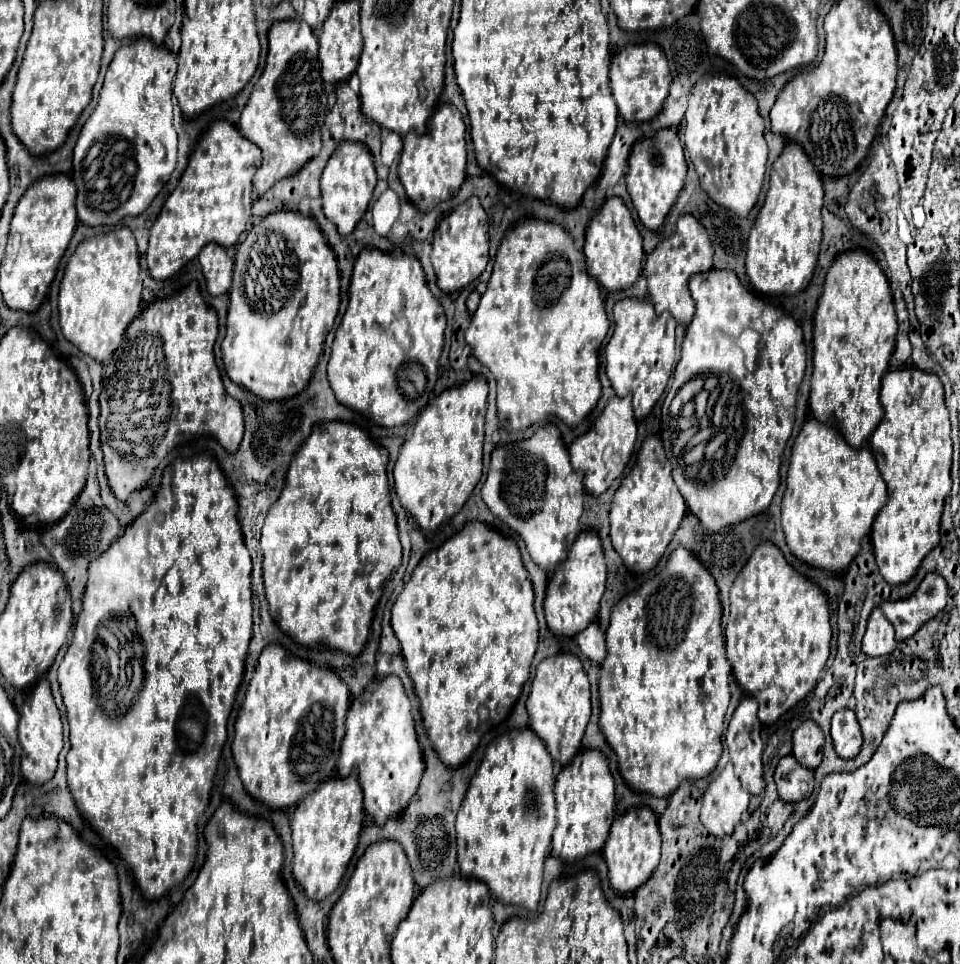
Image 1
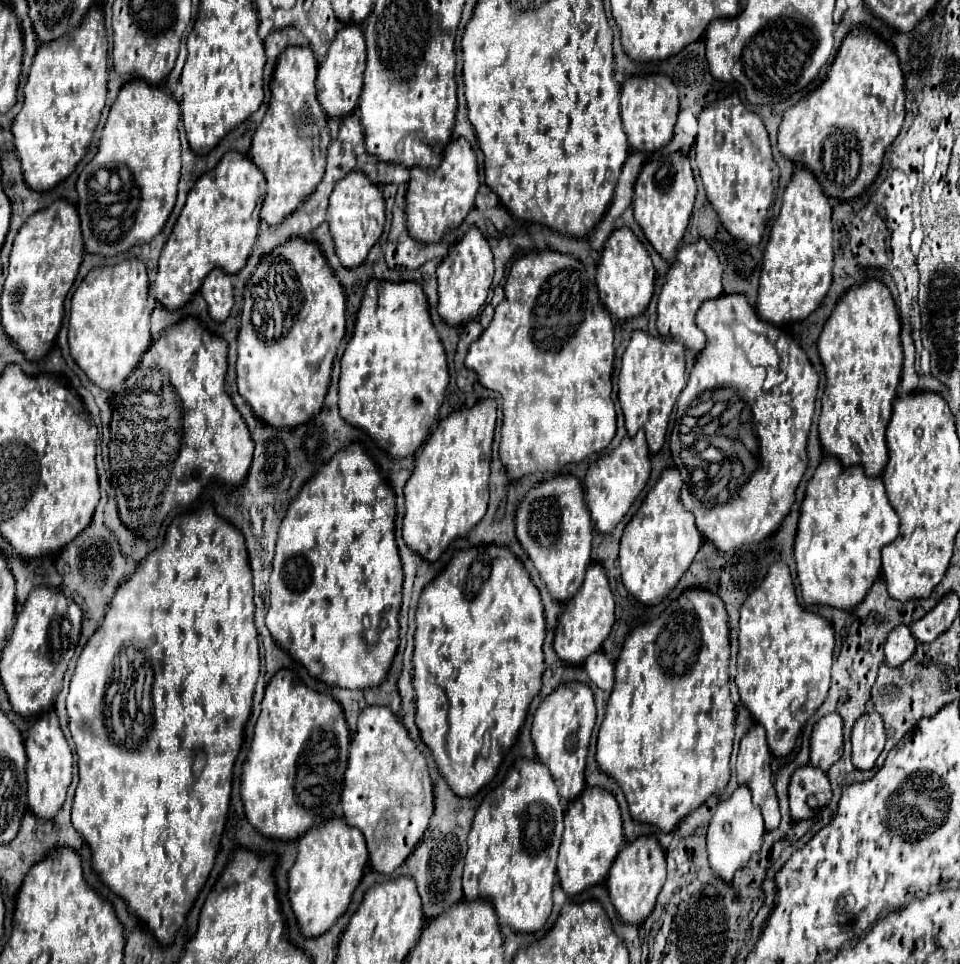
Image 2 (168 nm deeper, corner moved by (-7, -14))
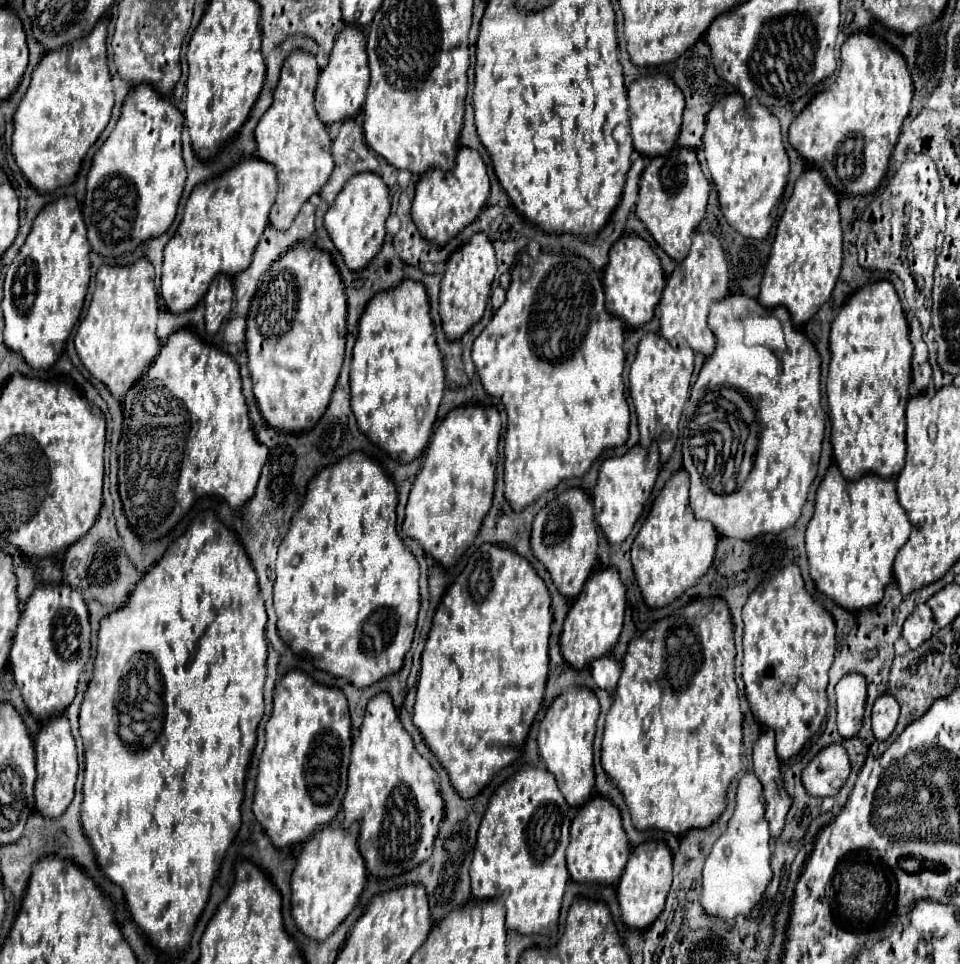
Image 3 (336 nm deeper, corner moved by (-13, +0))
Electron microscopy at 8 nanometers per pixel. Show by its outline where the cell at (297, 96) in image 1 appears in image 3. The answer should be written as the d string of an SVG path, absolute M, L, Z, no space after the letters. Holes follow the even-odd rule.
M292 53L284 61L274 91L274 103L264 113L254 131L258 157L272 163L278 173L278 195L270 211L270 225L280 231L292 225L300 207L322 189L322 185L334 171L328 129L314 109L314 89L318 73L320 69L312 53Z

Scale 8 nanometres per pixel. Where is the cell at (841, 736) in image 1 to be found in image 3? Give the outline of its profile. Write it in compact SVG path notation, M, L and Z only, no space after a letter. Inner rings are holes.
M884 693L876 699L874 707L872 707L872 733L878 741L886 741L898 721L898 703L892 695Z

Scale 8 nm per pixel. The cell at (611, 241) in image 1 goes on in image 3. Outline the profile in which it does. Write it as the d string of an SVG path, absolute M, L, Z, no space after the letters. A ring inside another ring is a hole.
M624 233L616 245L610 249L610 261L604 273L604 293L606 293L606 309L608 313L616 313L628 323L628 327L640 327L648 323L654 315L654 307L660 301L664 289L664 271L660 267L660 259L654 249L634 233Z

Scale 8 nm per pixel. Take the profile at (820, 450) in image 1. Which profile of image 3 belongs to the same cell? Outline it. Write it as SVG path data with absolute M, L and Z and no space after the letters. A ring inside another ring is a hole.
M832 463L816 491L814 515L806 527L806 555L810 565L810 575L824 595L836 601L840 607L850 611L860 611L872 607L882 599L884 587L892 581L892 561L898 549L906 543L910 535L910 519L898 503L894 479L882 479L876 473L862 475L860 479L848 481L836 463Z

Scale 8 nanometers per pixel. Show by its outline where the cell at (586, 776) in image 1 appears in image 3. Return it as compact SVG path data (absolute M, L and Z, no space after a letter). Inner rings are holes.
M594 795L584 809L578 809L570 827L570 845L566 849L568 873L578 883L614 883L628 861L630 843L622 827L622 813L606 795Z

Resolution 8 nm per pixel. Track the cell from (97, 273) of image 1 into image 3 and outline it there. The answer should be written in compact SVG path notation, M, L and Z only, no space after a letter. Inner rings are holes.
M146 257L130 265L102 265L98 269L92 301L84 321L78 325L74 343L84 367L90 371L92 377L100 379L114 397L122 399L124 393L132 387L132 383L146 371L146 367L158 355L162 343L156 337L156 319L158 319L158 293L154 287L154 267Z

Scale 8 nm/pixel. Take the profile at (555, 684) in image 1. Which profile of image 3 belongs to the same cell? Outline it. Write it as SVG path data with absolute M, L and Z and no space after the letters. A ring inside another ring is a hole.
M572 687L560 693L546 711L540 723L538 747L546 769L556 777L558 787L572 807L580 807L594 793L594 767L592 767L592 743L596 735L600 705L598 697L588 687Z

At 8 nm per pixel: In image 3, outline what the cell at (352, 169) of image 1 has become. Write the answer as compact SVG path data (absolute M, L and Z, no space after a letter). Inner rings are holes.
M358 173L338 193L336 201L326 213L324 225L330 233L332 243L344 257L344 263L352 271L360 271L380 251L384 243L384 223L390 215L390 191L376 173Z

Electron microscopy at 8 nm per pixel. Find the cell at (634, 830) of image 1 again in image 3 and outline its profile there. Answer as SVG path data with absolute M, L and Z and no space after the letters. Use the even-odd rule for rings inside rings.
M646 841L632 849L628 865L624 867L624 877L618 881L618 901L622 921L628 927L644 929L656 921L664 909L666 895L672 883L672 851L666 841Z

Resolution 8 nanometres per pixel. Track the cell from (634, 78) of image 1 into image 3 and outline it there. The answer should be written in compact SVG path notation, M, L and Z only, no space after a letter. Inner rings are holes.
M670 77L638 79L628 87L628 101L630 101L630 127L632 127L634 149L648 157L668 153L682 125L684 95L680 87Z

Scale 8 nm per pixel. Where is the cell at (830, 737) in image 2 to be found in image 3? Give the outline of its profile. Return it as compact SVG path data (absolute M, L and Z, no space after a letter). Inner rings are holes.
M850 673L836 685L836 723L844 739L856 735L862 725L866 703L866 681L862 675Z

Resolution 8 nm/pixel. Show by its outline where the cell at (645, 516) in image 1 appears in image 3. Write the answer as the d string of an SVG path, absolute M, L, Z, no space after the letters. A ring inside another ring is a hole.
M676 471L654 499L646 521L632 543L632 567L650 607L664 607L692 587L712 565L718 533L708 521L696 521L688 507L688 473Z

